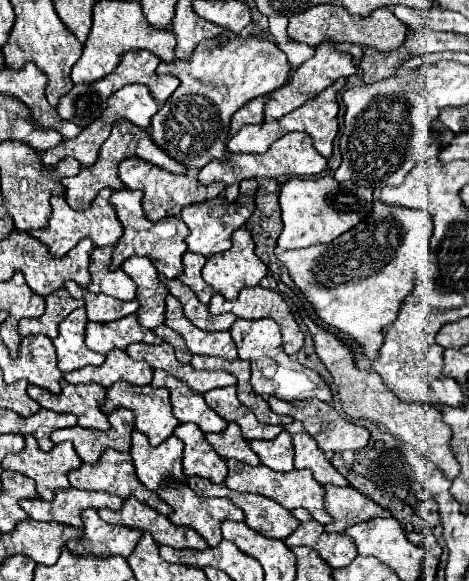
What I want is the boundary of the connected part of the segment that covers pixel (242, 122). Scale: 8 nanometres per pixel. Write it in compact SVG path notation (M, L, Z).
M253 98L243 108L239 108L239 112L235 112L235 116L231 120L231 132L229 134L235 136L247 124L261 124L265 118L263 106L265 106L265 98Z

